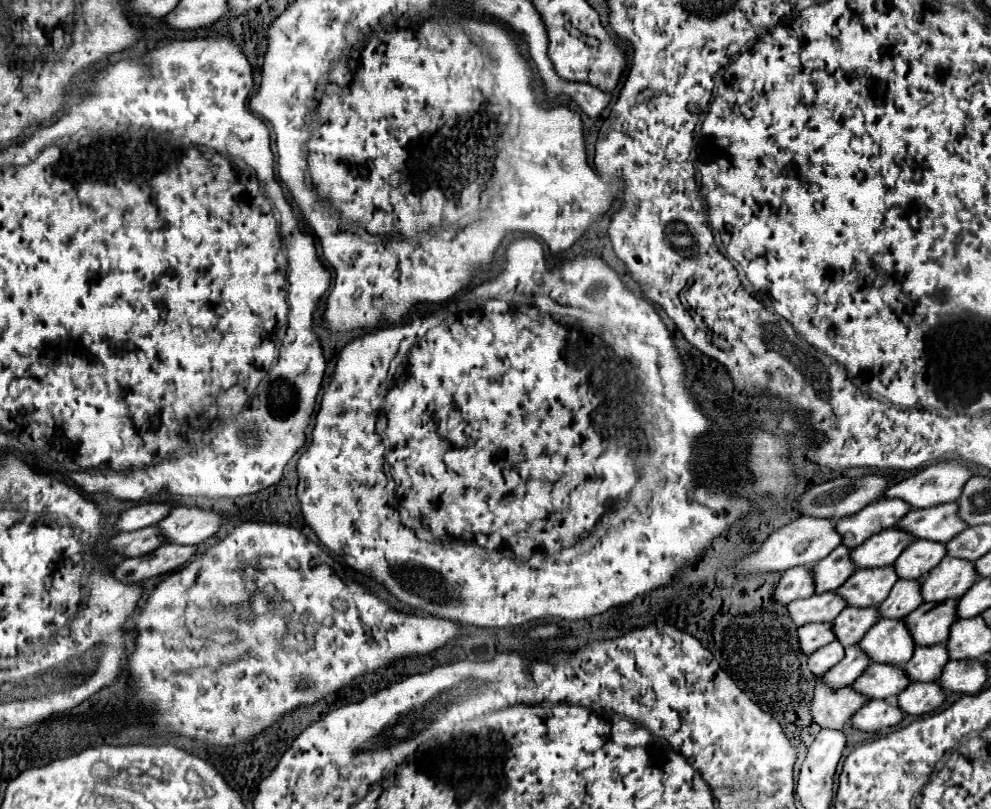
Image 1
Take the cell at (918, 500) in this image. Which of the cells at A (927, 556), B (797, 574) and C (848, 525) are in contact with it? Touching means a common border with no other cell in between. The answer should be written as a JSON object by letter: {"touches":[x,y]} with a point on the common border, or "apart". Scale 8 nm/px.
{"A":"apart","B":"apart","C":{"touches":[902,499]}}

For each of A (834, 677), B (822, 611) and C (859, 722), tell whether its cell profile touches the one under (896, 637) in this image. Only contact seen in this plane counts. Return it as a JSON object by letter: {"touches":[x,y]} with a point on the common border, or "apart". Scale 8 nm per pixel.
{"A":{"touches":[864,652]},"B":"apart","C":"apart"}

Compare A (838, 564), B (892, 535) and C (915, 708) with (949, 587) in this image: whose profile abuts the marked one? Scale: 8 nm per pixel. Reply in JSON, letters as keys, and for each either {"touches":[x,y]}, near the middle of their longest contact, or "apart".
{"A":"apart","B":"apart","C":"apart"}

